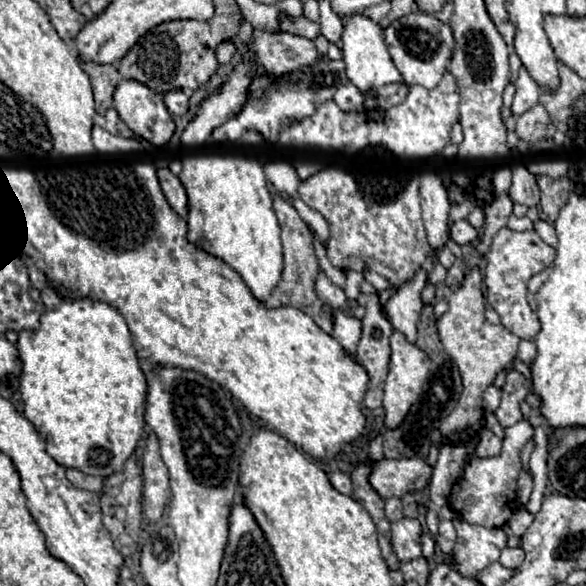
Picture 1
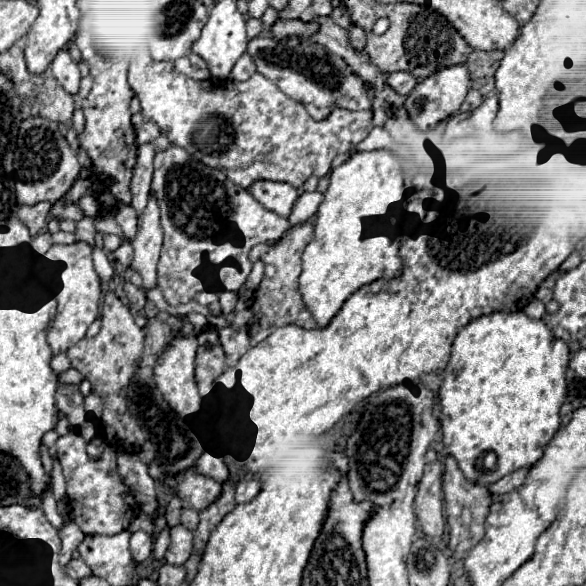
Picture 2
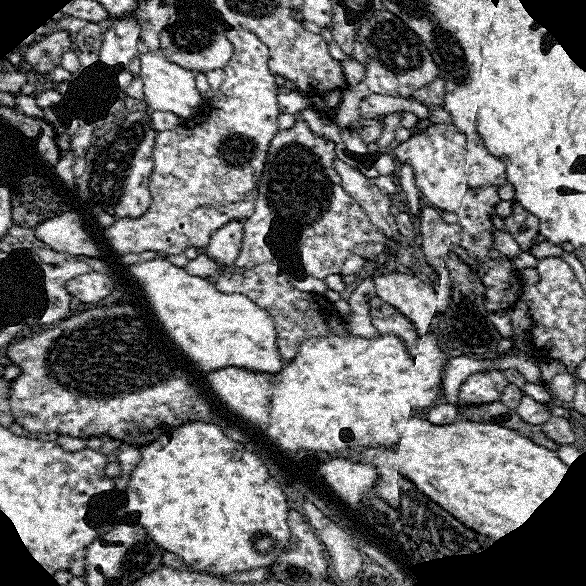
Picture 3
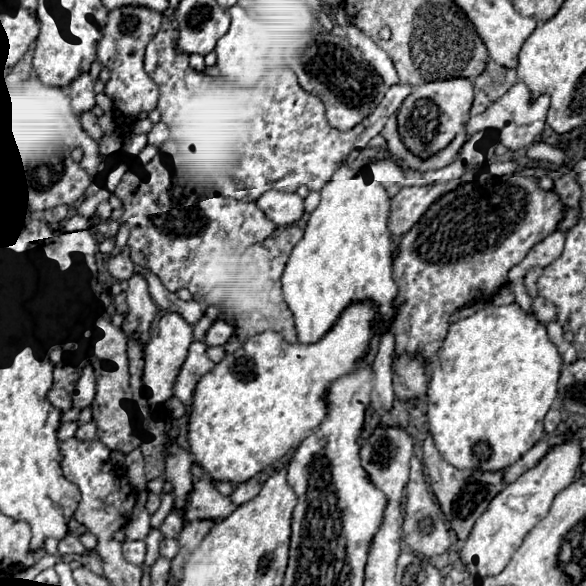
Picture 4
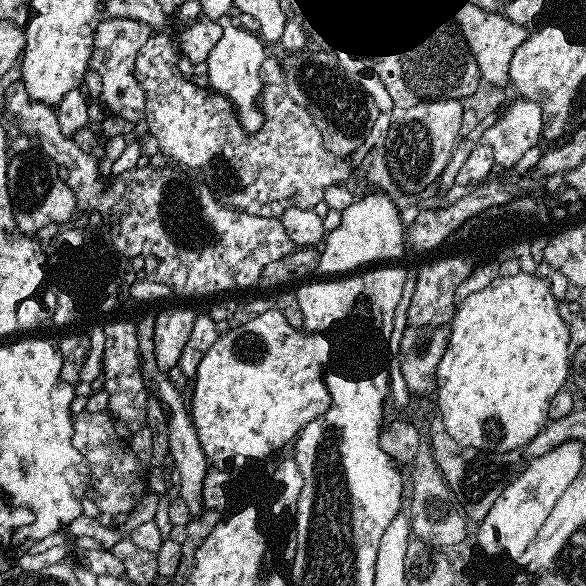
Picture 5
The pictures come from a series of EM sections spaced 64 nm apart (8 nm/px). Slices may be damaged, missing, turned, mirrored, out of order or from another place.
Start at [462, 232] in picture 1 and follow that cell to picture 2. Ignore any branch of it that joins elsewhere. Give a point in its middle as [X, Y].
[124, 255]

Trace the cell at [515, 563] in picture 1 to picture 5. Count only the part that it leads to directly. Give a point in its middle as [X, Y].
[103, 563]

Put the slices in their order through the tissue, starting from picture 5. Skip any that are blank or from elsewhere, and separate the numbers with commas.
5, 4, 3, 2, 1

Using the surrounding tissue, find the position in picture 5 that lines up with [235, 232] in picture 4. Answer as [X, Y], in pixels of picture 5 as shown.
[252, 250]

